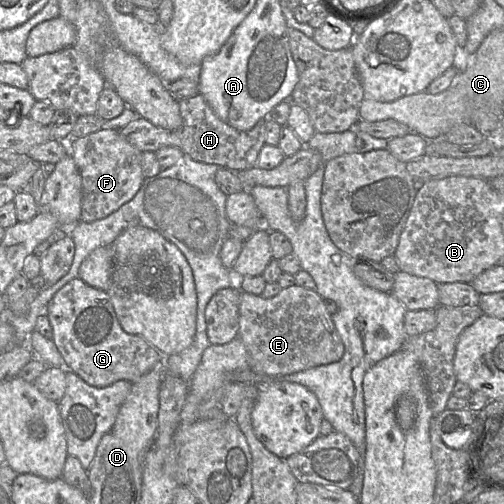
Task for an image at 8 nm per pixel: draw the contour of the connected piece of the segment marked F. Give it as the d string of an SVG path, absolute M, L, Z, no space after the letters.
M100 129L95 133L68 140L66 143L82 179L81 221L93 222L103 219L136 195L145 179L141 165L142 152L130 144L120 130Z

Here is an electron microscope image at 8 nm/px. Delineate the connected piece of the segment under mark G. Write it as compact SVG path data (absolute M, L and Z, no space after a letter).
M80 278L71 280L53 296L47 316L53 331L52 340L65 361L66 371L74 372L91 386L102 388L120 380L135 382L164 361L165 357L148 341L122 329L107 291L91 287Z

